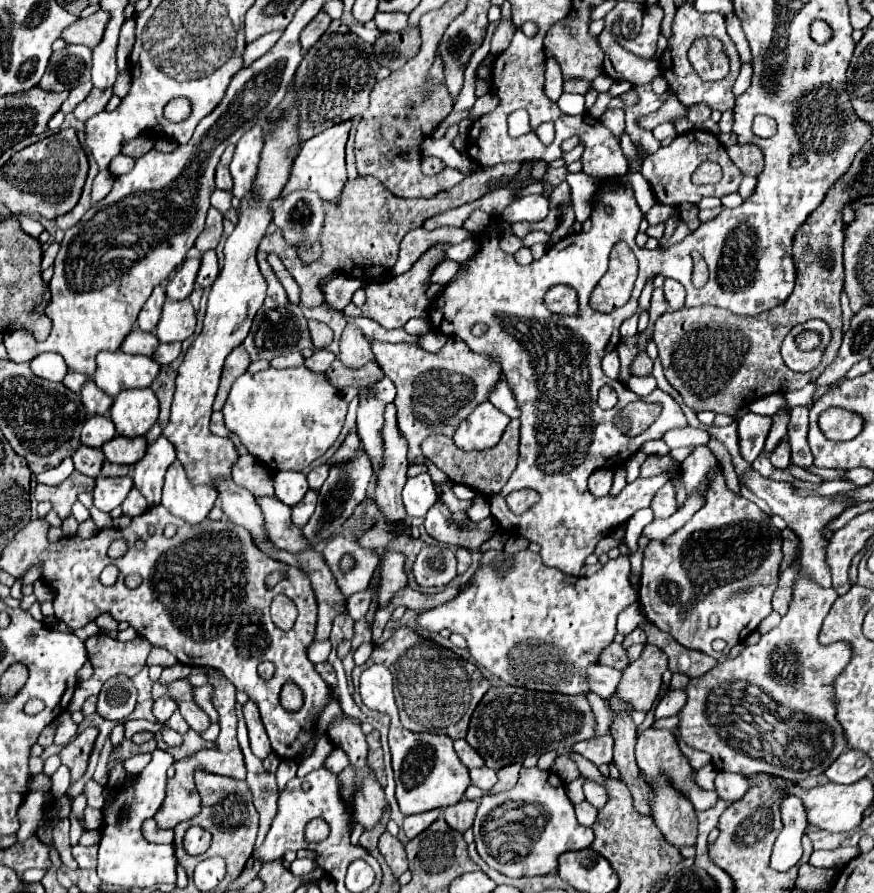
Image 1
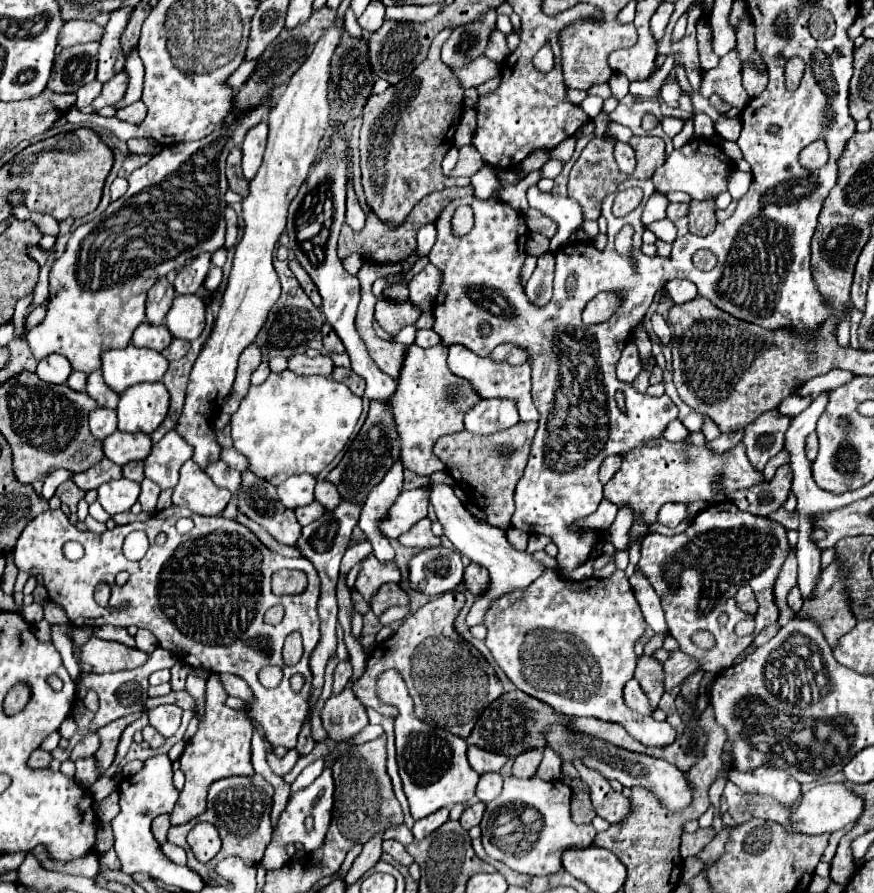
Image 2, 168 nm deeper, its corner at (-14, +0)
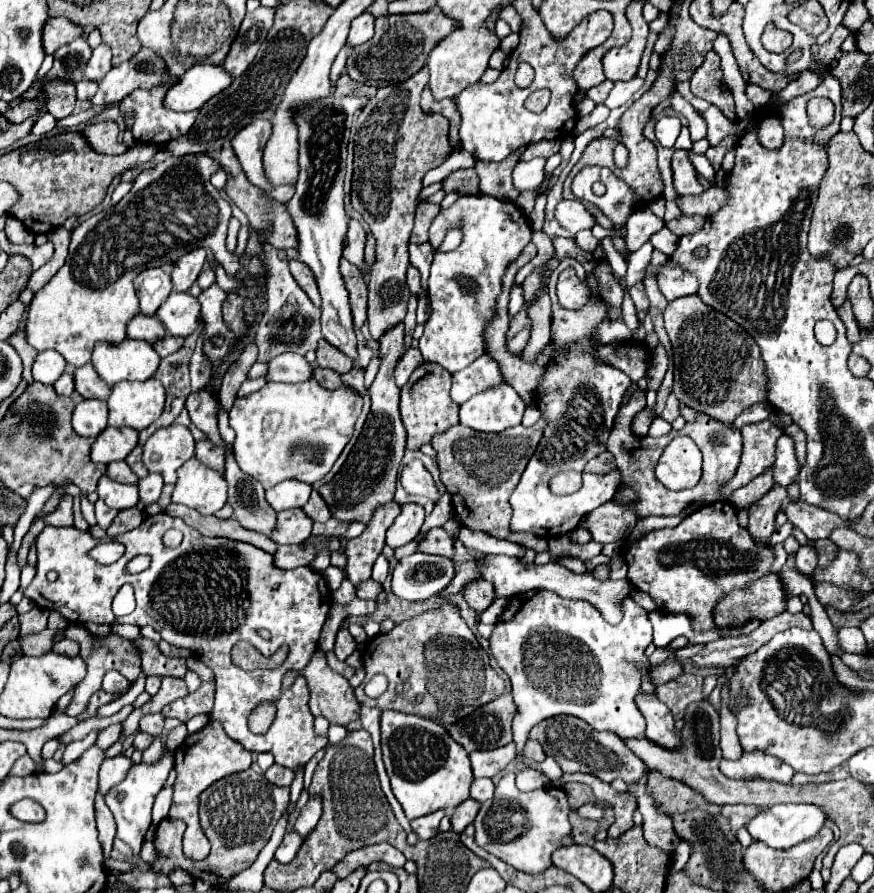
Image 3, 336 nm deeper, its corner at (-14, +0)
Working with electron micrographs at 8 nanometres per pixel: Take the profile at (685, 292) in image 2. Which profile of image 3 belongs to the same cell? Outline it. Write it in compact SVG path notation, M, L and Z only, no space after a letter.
M668 265L662 269L662 273L658 275L658 287L668 301L698 293L696 277L674 265Z

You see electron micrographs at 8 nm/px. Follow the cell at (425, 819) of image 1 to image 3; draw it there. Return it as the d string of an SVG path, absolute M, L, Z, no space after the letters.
M434 811L430 815L424 815L420 819L414 819L412 821L412 831L418 835L418 839L430 839L438 833L438 825L440 825L440 819L446 815L446 811Z

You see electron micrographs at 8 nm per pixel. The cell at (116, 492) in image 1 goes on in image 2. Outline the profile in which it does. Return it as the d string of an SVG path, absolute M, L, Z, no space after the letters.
M118 479L118 481L108 481L100 485L98 489L98 501L100 505L110 513L124 513L130 511L130 507L136 503L140 495L140 483L128 481L128 479Z

